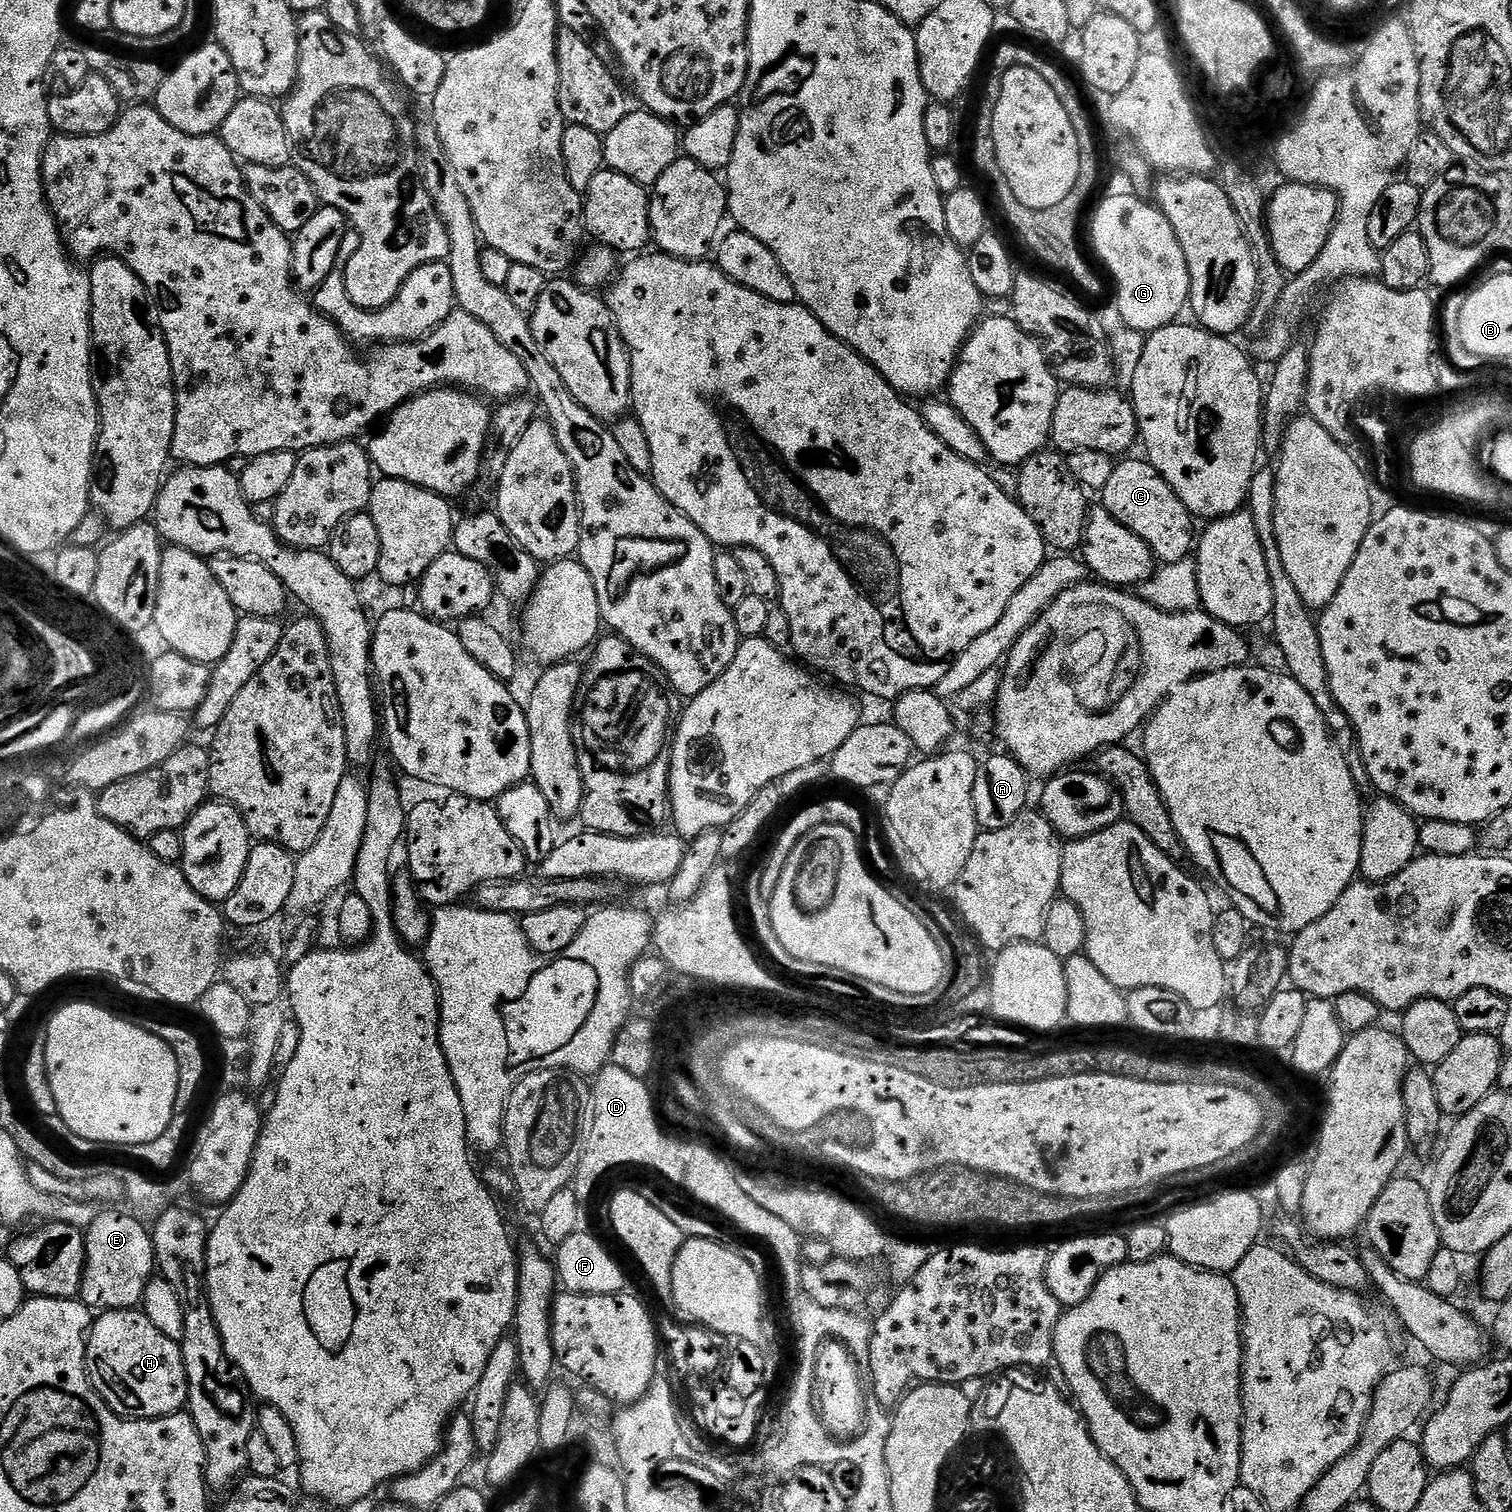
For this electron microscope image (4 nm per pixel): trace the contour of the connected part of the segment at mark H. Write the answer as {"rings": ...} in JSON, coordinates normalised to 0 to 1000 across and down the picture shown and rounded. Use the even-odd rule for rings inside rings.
{"rings":[[[79,865],[77,868],[66,868],[62,872],[61,877],[58,880],[57,901],[58,901],[58,911],[62,917],[62,919],[71,928],[73,933],[75,933],[79,937],[88,939],[104,939],[108,937],[114,937],[115,935],[120,933],[124,928],[124,912],[123,911],[123,903],[119,895],[118,888],[110,885],[110,882],[107,882],[107,880],[104,880],[104,877],[102,877],[102,874],[99,874],[99,872],[97,872],[95,867]]]}

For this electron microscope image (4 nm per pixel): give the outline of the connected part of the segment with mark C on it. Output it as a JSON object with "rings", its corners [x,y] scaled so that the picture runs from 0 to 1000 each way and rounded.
{"rings":[[[759,304],[743,304],[736,309],[734,319],[729,323],[729,336],[735,341],[745,351],[753,353],[758,361],[765,367],[767,373],[782,372],[789,367],[790,360],[792,357],[792,349],[790,349],[790,342],[784,337],[782,329],[766,313],[763,307]]]}

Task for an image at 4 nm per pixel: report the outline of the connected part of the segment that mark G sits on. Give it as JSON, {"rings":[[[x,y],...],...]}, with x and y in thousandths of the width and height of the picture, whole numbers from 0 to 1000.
{"rings":[[[749,128],[731,130],[722,143],[722,161],[733,181],[738,185],[738,201],[741,203],[743,216],[761,221],[781,211],[780,206],[786,203],[787,179],[784,176],[784,168],[782,168],[782,163],[776,155],[776,149],[774,149],[764,134]]]}

